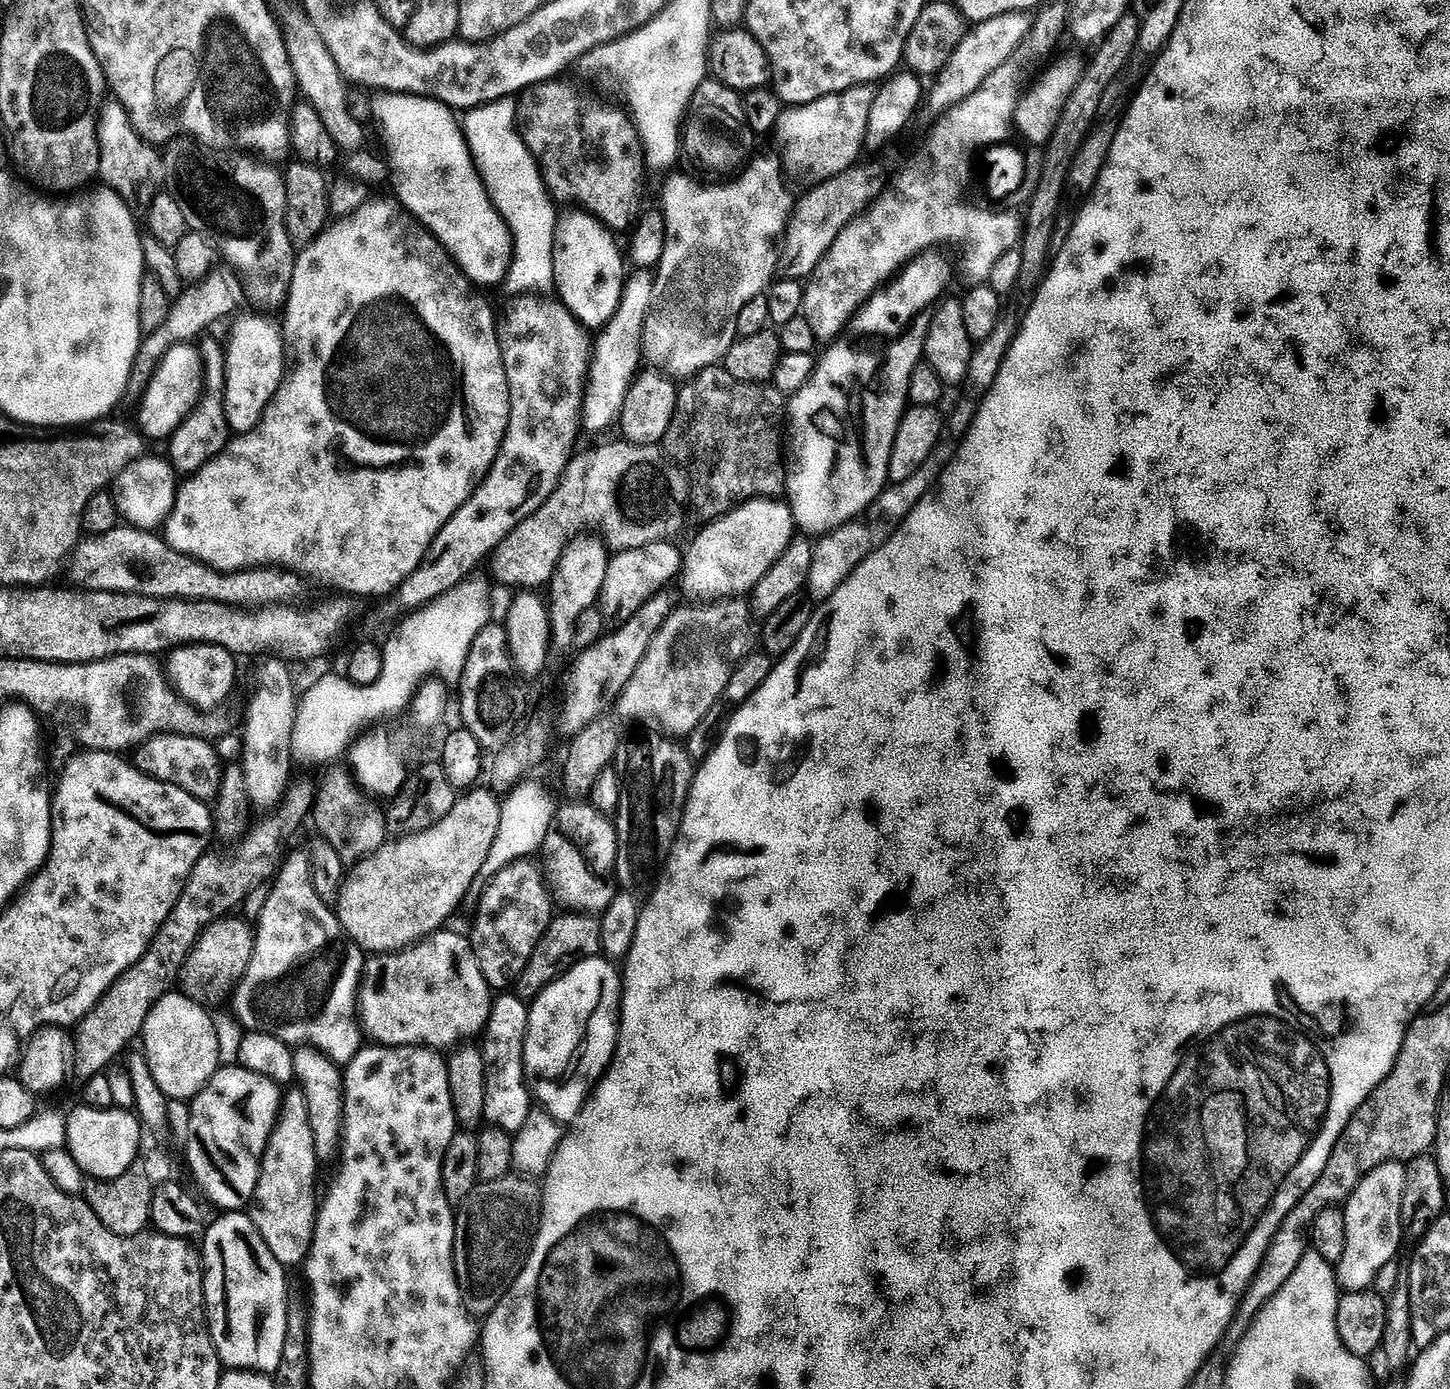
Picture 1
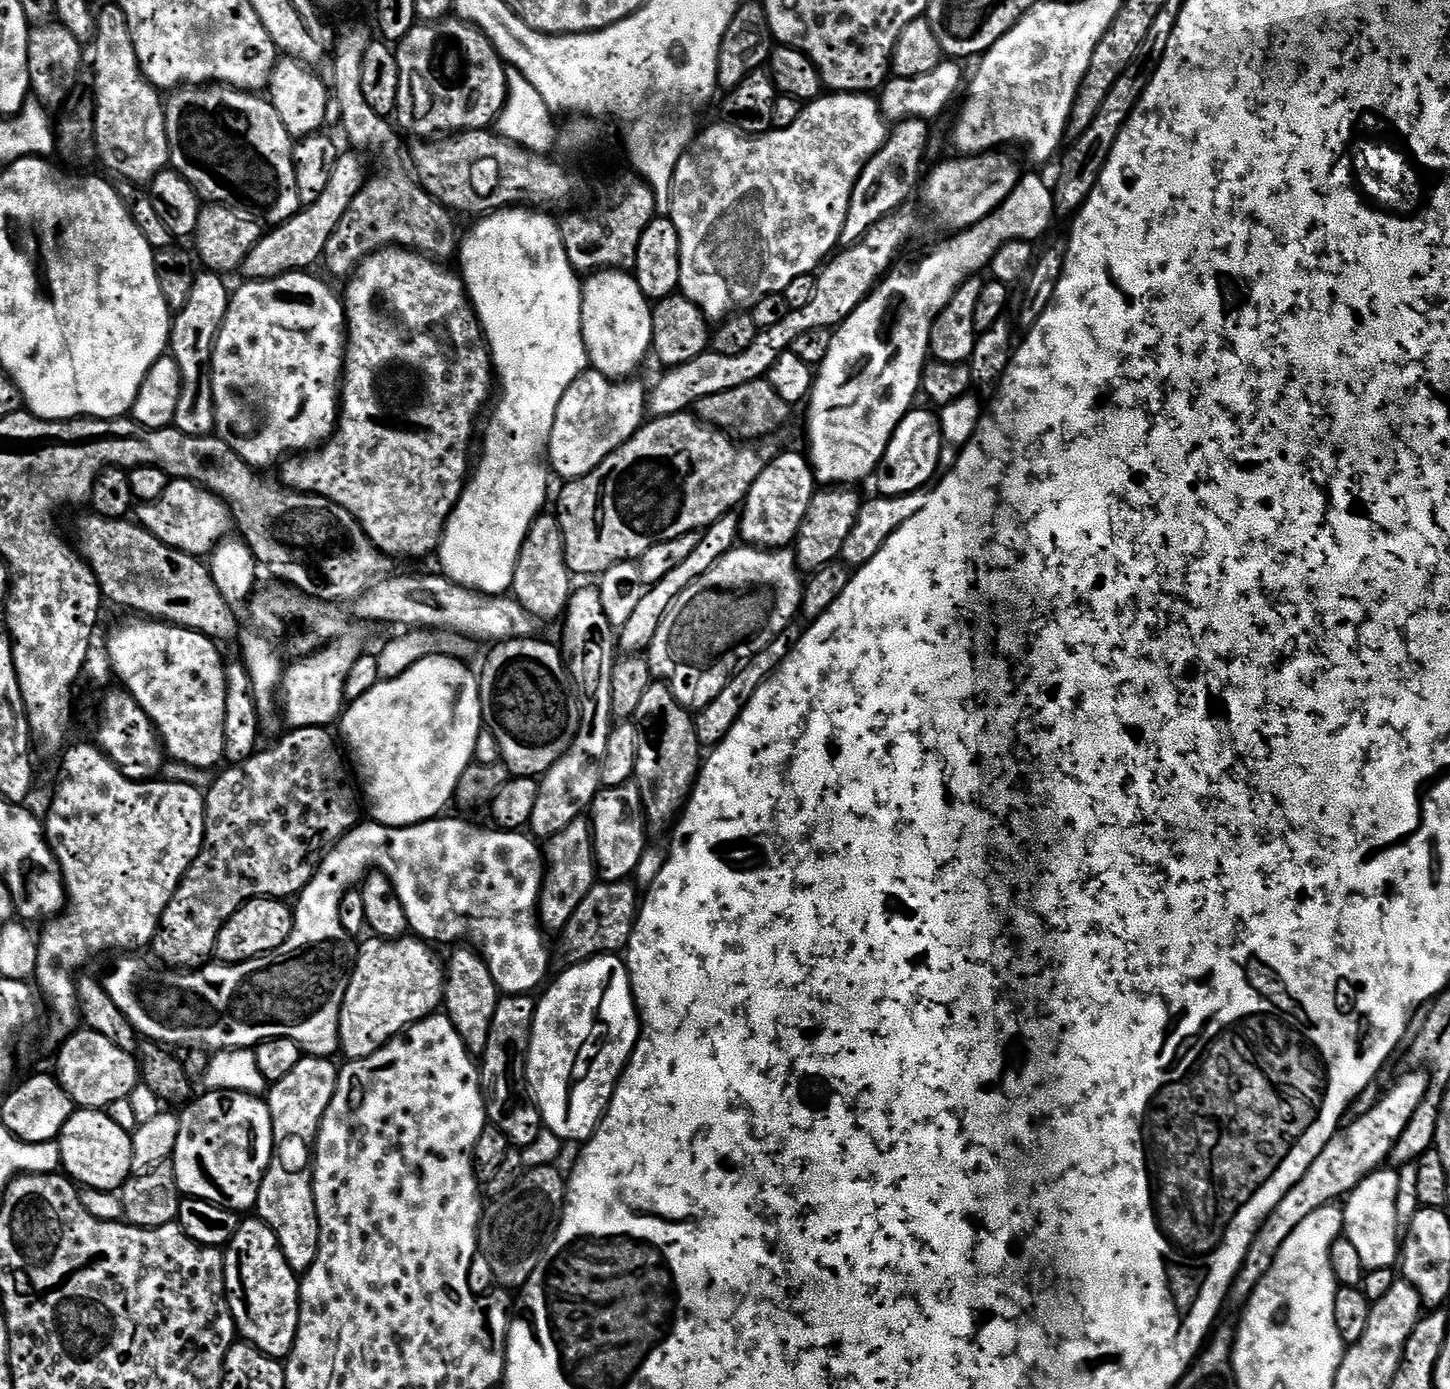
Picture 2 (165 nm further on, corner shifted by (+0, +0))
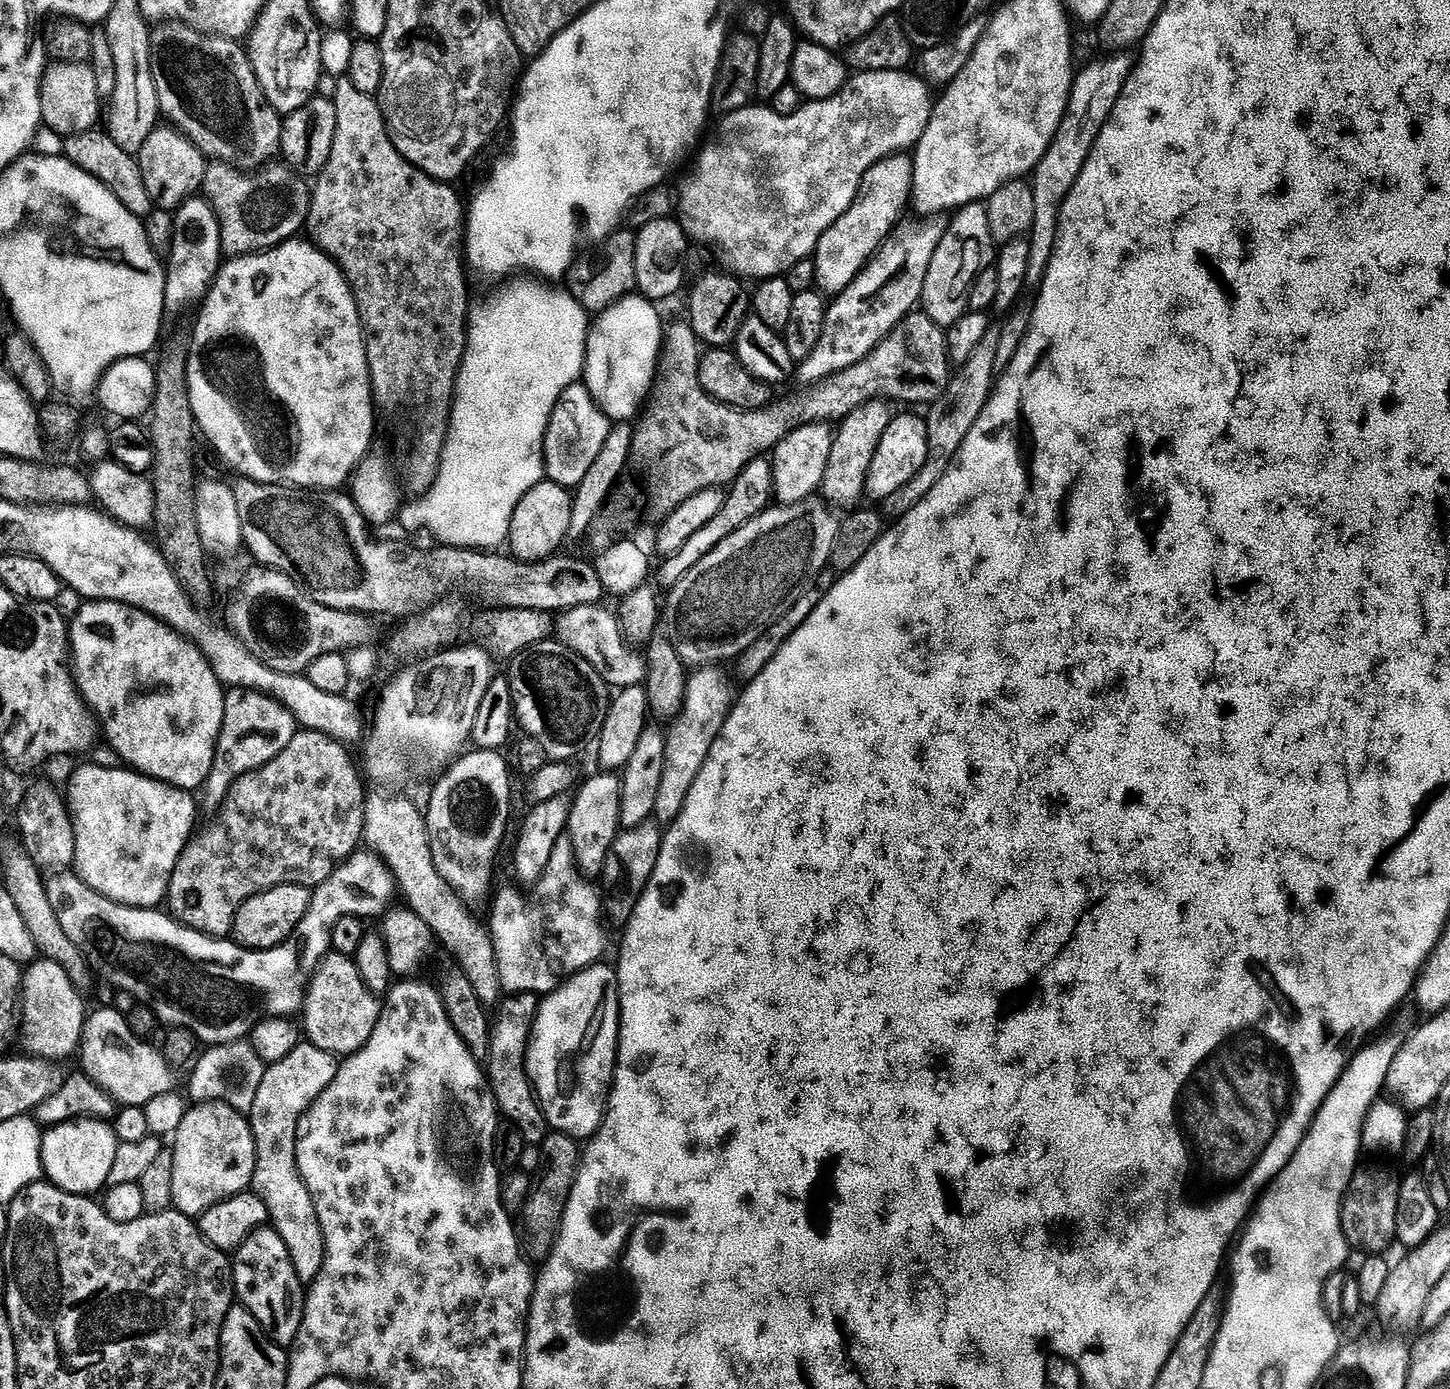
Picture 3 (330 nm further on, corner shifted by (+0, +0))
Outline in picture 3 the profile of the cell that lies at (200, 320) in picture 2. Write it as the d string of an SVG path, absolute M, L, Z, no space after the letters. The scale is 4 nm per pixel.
M200 196L189 198L175 211L173 220L173 238L164 281L164 311L169 317L178 316L182 310L197 307L203 301L224 260L220 223L207 200Z

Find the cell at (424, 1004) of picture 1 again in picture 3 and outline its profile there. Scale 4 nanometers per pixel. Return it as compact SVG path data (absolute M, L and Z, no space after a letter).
M329 951L308 983L302 1011L302 1032L307 1043L326 1050L337 1058L347 1058L366 1046L380 1021L382 1000L365 986L355 959Z

